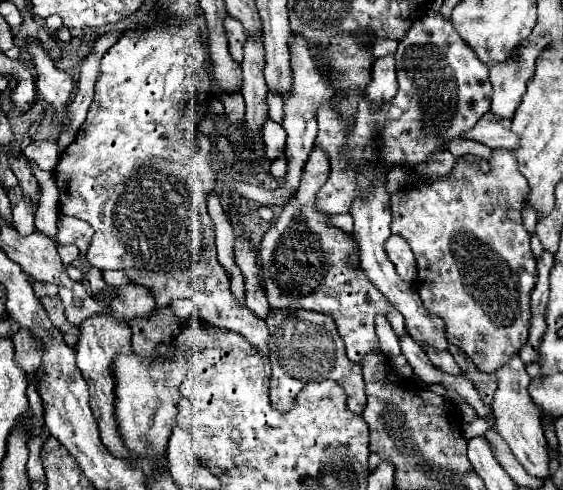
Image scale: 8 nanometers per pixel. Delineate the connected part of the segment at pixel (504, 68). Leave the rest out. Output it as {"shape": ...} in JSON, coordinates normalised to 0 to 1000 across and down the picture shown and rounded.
{"shape":[[[943,86],[943,94],[929,94],[929,110],[922,110],[922,127],[897,127],[869,139],[869,163],[876,171],[876,212],[872,229],[890,241],[911,241],[918,216],[925,212],[925,200],[936,180],[936,163],[947,159],[950,147],[950,118],[964,102],[964,86]]]}

